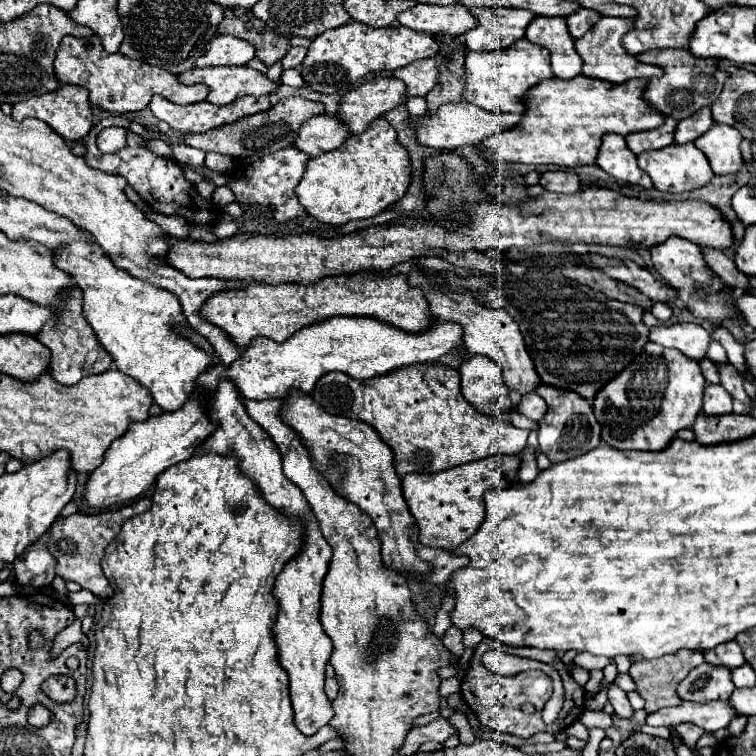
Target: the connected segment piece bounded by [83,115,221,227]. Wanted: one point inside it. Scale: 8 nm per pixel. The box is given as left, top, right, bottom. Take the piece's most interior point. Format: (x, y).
(160, 182)

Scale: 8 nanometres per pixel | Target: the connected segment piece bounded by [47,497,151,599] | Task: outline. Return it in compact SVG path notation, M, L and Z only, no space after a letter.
M141 497L137 501L133 501L131 505L125 505L121 509L111 509L111 511L103 511L103 513L73 513L69 517L59 517L51 529L49 529L49 551L53 553L53 557L57 559L57 575L65 581L75 581L79 583L83 589L89 589L93 595L105 599L111 597L113 589L107 581L107 577L103 575L101 569L101 557L105 553L105 547L117 537L123 521L127 521L133 515L141 515L145 511L149 511L151 507L151 499L149 497Z

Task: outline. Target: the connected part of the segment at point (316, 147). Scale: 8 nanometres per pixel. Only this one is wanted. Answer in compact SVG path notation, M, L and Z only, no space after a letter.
M317 115L307 119L299 127L293 147L297 147L309 157L317 157L327 151L339 149L347 137L349 137L349 129L337 117Z

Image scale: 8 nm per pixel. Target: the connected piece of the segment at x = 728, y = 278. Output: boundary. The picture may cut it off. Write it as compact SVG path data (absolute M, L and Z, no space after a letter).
M703 249L703 255L707 259L707 263L711 265L711 269L725 279L725 283L729 283L731 287L739 287L739 289L745 289L747 287L747 277L737 271L733 259L729 259L723 251L717 251L717 249Z

